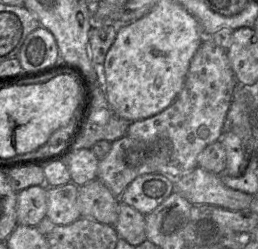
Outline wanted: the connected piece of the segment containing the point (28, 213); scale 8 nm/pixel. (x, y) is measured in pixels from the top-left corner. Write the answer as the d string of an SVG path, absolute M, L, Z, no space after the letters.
M31 186L17 193L18 225L37 226L47 214L47 186Z

